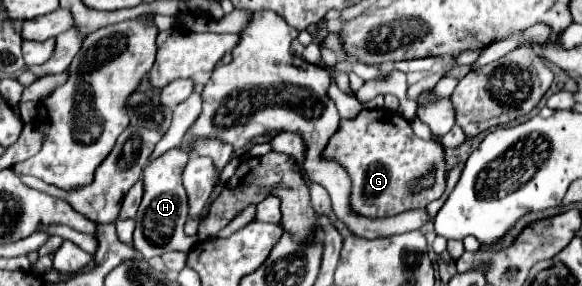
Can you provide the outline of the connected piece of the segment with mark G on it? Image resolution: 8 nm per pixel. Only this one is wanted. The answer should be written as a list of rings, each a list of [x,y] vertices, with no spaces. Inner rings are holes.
[[[383,108],[363,110],[353,120],[341,120],[339,132],[331,136],[321,156],[325,160],[337,162],[347,170],[351,178],[349,204],[353,212],[365,218],[385,218],[397,216],[411,208],[425,208],[445,190],[443,148],[431,140],[417,138],[403,116]],[[429,170],[435,170],[435,186],[421,190],[419,194],[411,194],[409,182],[421,178]]]

